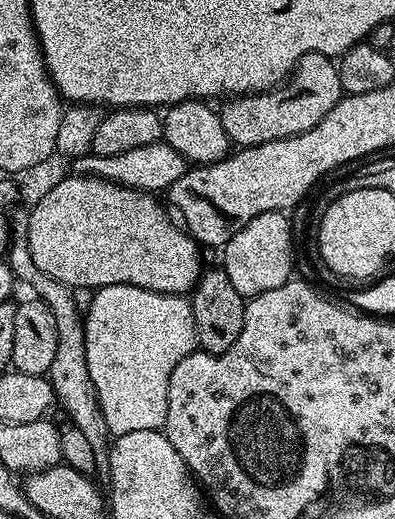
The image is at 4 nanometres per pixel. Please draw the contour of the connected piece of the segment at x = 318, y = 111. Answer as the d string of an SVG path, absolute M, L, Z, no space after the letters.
M310 52L299 59L286 82L265 92L228 99L219 117L221 126L225 126L228 141L239 148L248 148L313 130L313 126L320 124L325 114L329 114L329 110L333 110L344 95L336 61L319 52Z

